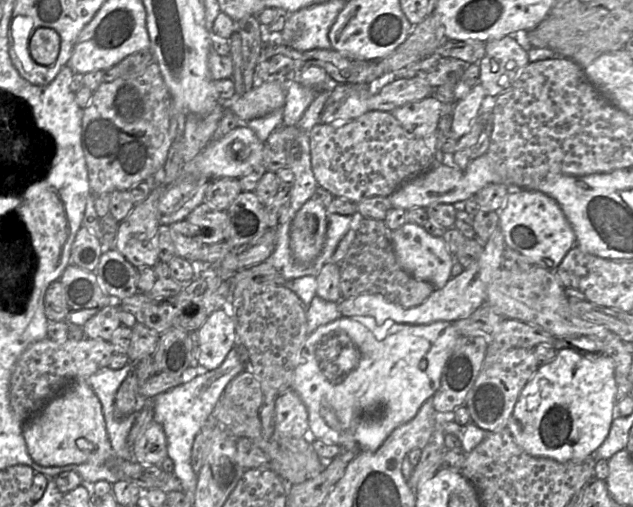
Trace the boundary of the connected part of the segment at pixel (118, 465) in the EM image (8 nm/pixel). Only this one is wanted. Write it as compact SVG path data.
M84 379L68 384L41 411L27 419L23 425L23 437L29 455L41 466L82 463L105 465L115 471L120 480L145 489L161 488L171 478L171 473L158 465L142 465L115 454L107 435L101 402Z

